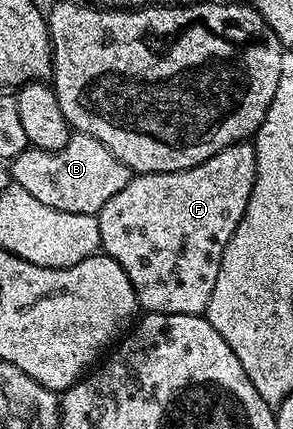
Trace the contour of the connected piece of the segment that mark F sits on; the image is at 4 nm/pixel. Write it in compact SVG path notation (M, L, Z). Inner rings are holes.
M247 140L232 144L187 170L131 177L129 184L104 204L96 216L101 249L128 272L128 280L132 280L136 300L143 311L205 315L212 288L216 288L216 276L220 276L224 248L228 248L228 240L232 240L232 232L236 232L236 224L240 224L244 208L248 208L248 196L252 196L255 180L256 152L253 141Z

